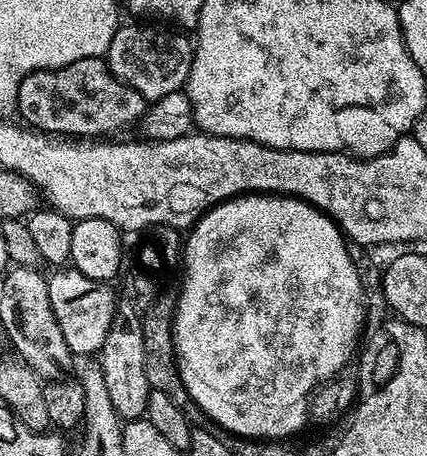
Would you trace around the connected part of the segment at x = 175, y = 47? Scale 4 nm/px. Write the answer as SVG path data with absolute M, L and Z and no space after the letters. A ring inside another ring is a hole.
M149 22L122 23L111 40L107 53L109 68L127 86L134 88L147 102L154 102L172 91L184 89L191 62L195 51L195 44L180 31L164 32L161 28L152 28Z

